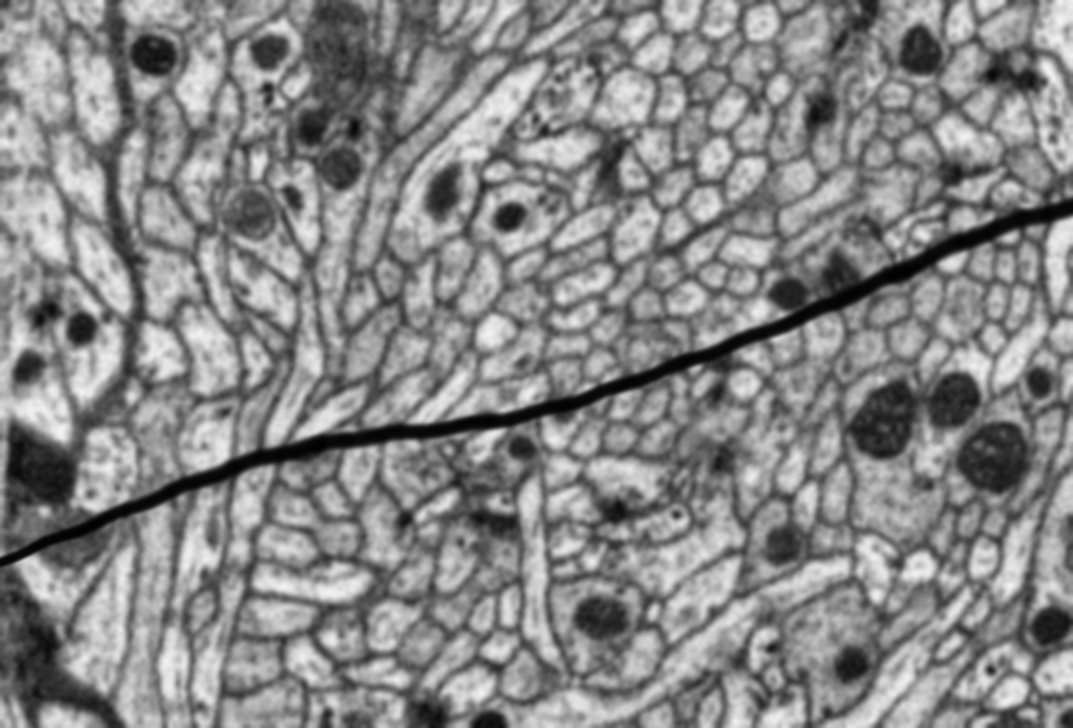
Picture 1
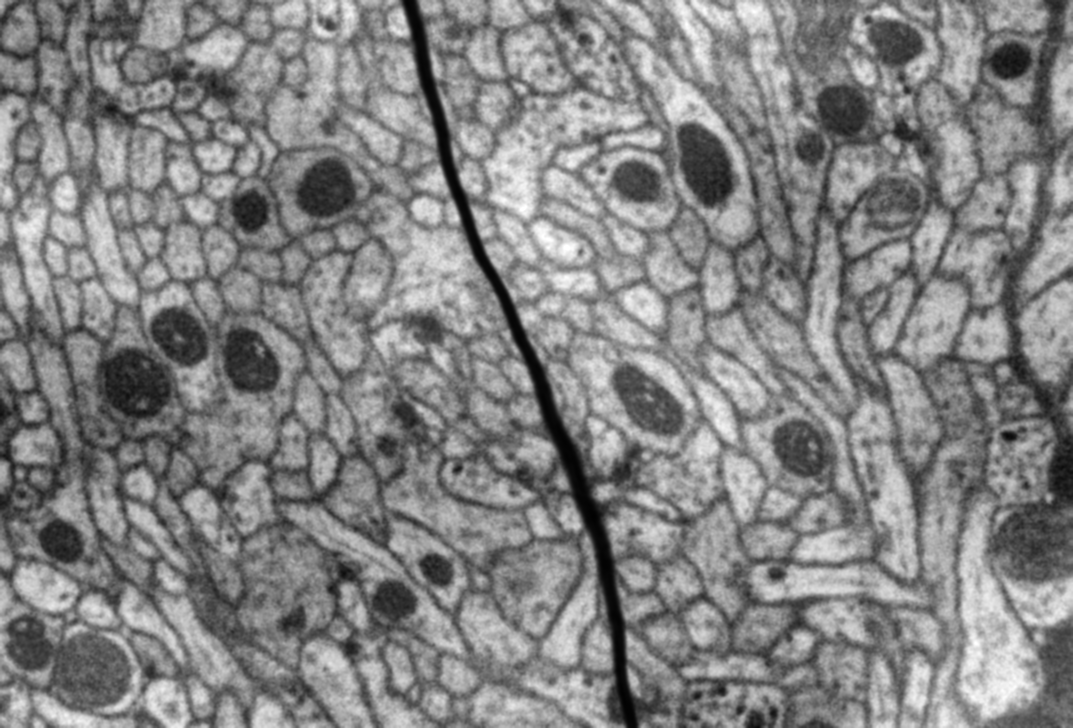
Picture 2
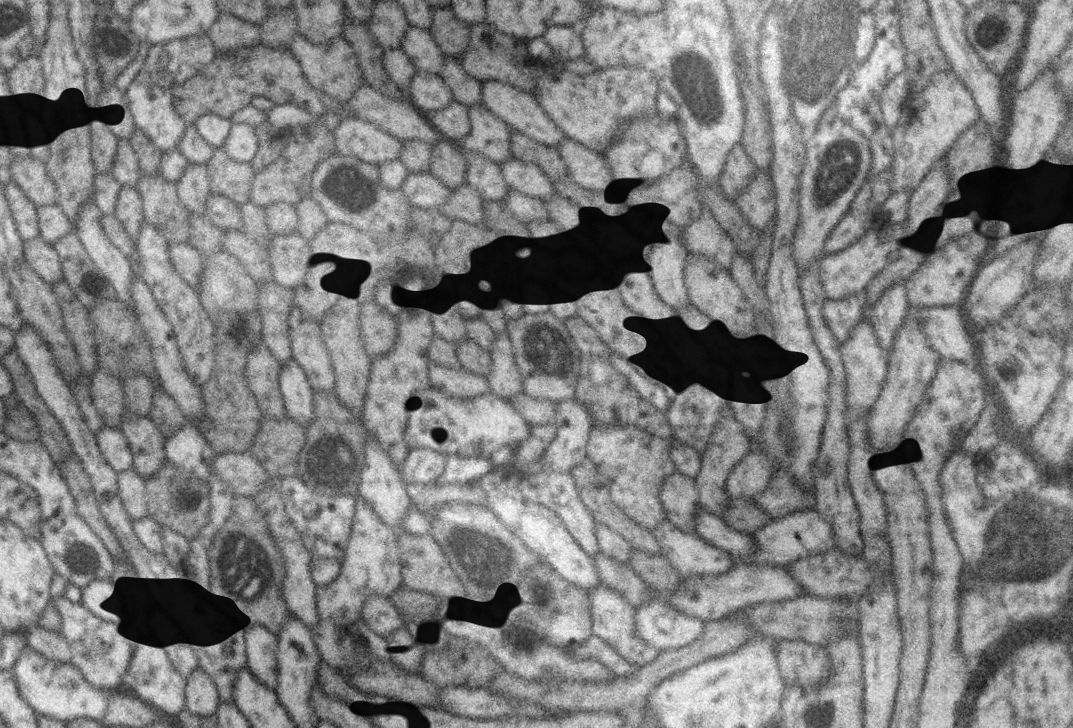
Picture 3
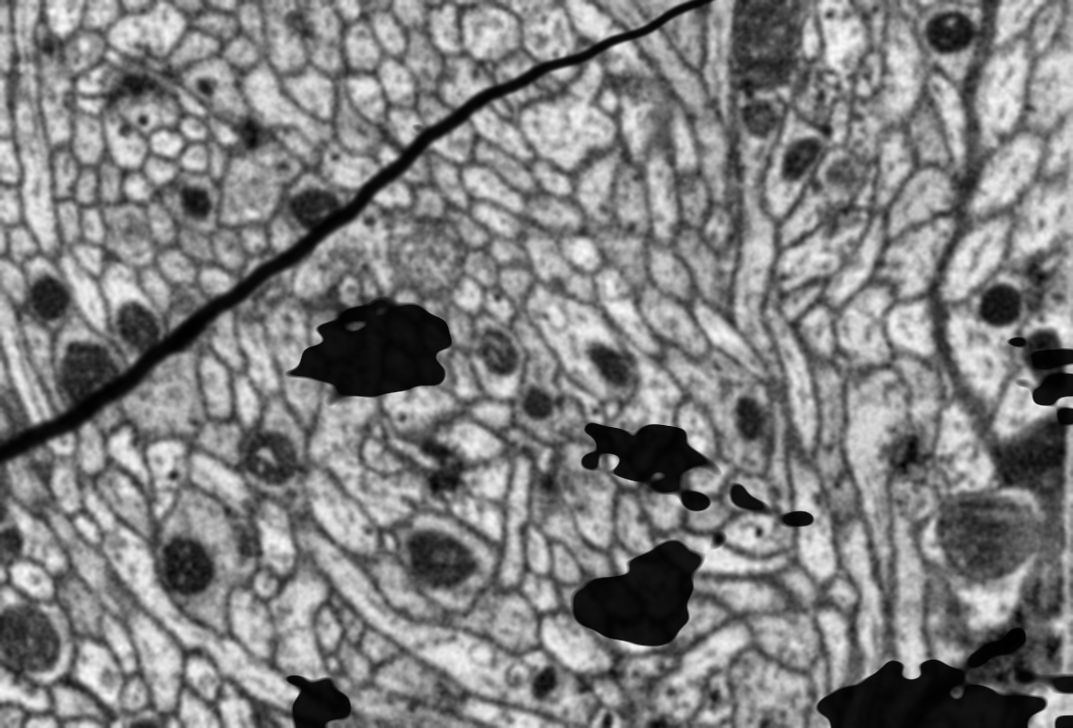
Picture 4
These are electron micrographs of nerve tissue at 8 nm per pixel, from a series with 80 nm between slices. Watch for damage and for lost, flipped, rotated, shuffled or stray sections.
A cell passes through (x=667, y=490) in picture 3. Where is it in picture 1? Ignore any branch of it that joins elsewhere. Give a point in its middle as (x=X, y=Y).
(x=414, y=580)

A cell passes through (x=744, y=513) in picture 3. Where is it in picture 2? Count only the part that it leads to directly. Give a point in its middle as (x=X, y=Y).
(x=765, y=541)

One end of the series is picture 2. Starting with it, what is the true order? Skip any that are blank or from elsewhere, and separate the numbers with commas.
2, 1, 4, 3

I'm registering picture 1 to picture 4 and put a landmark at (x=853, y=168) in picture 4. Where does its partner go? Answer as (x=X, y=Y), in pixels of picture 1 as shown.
(x=241, y=207)

